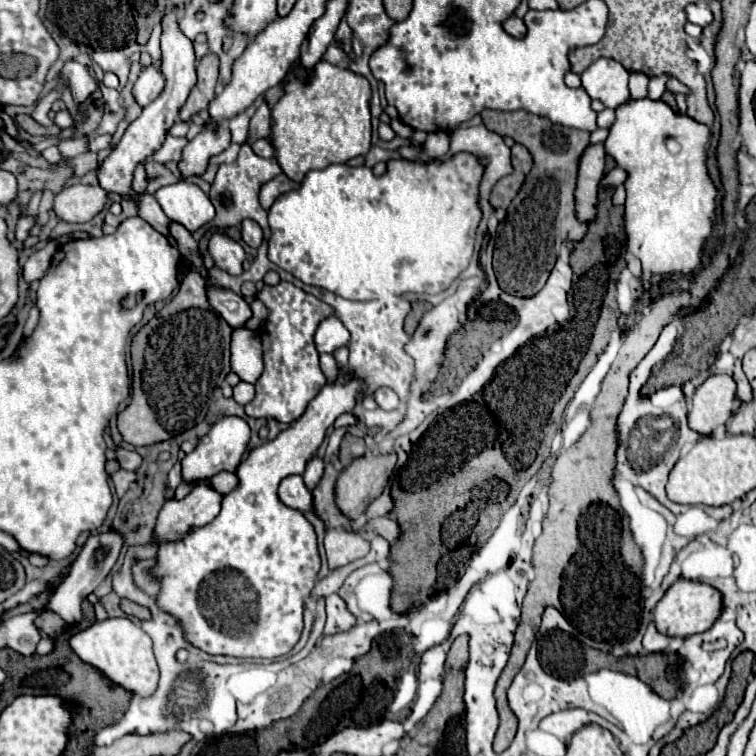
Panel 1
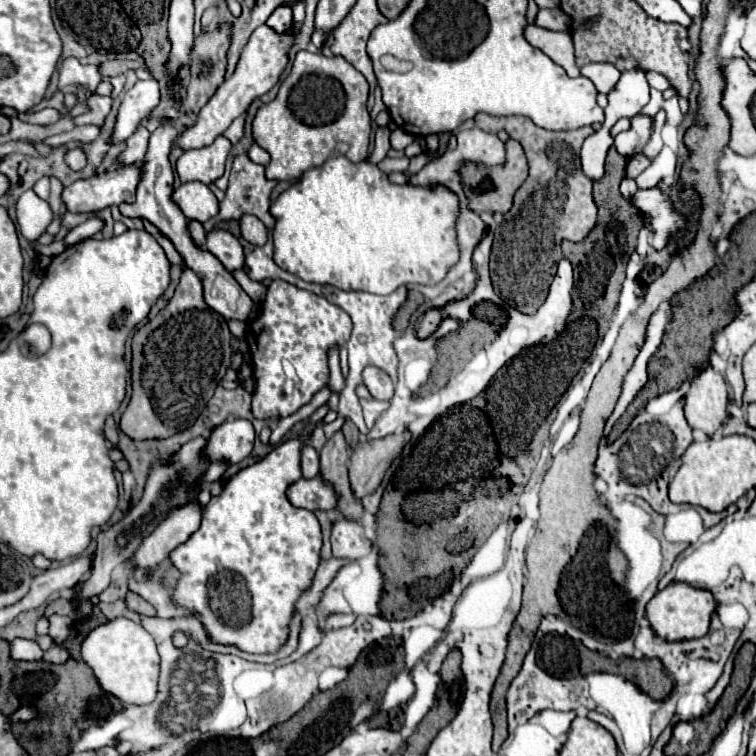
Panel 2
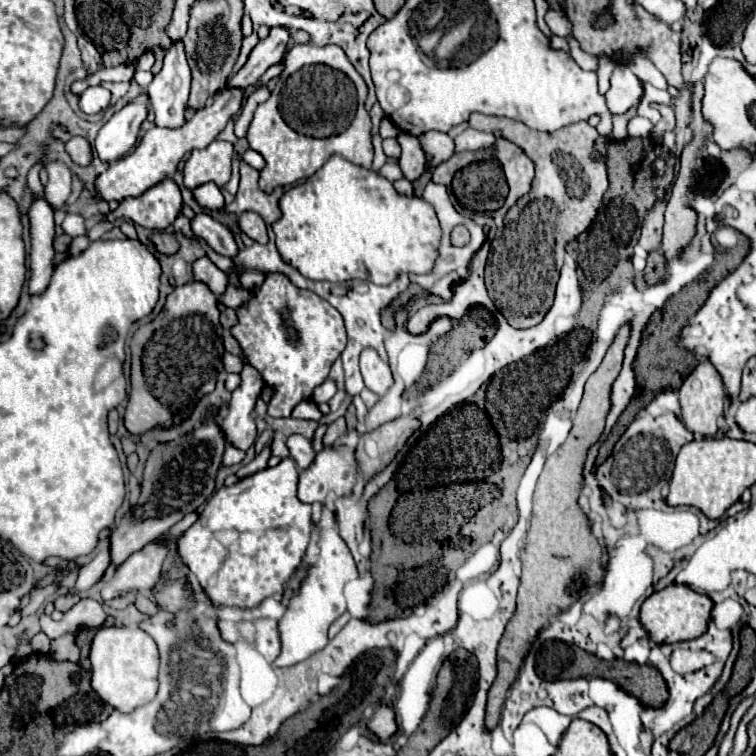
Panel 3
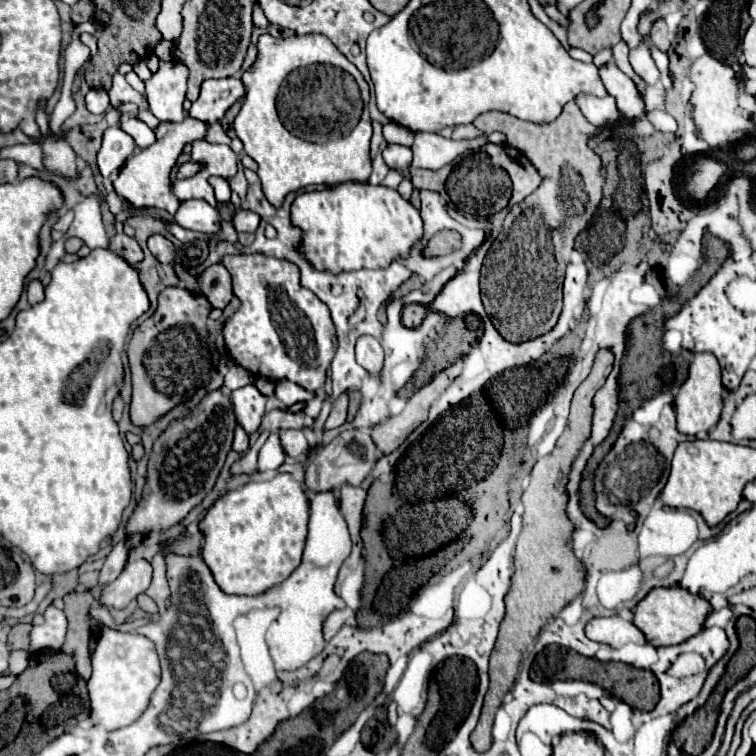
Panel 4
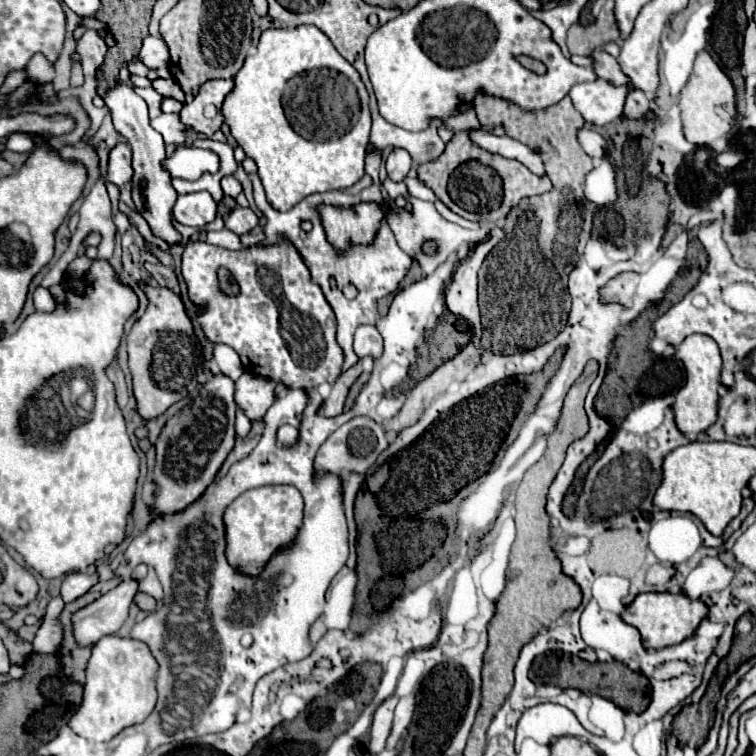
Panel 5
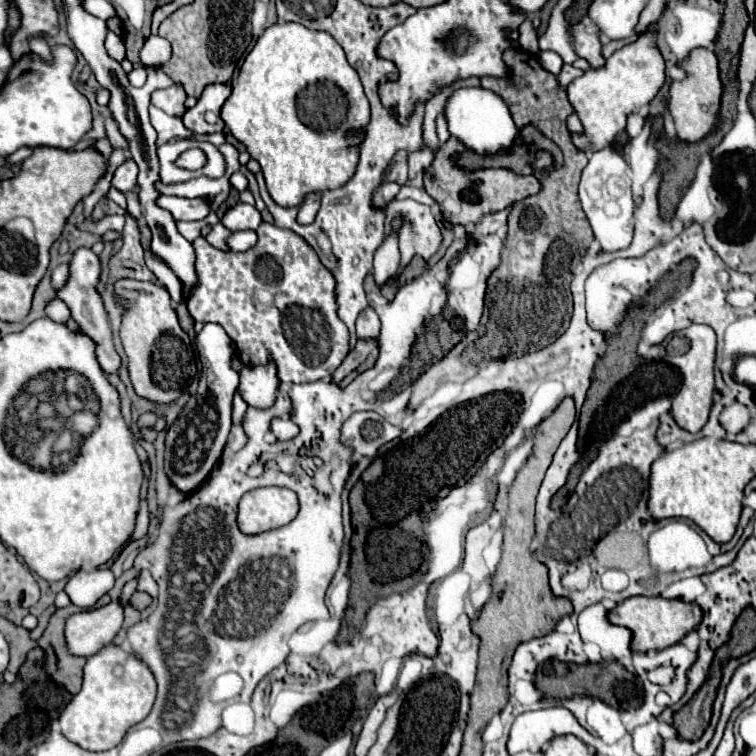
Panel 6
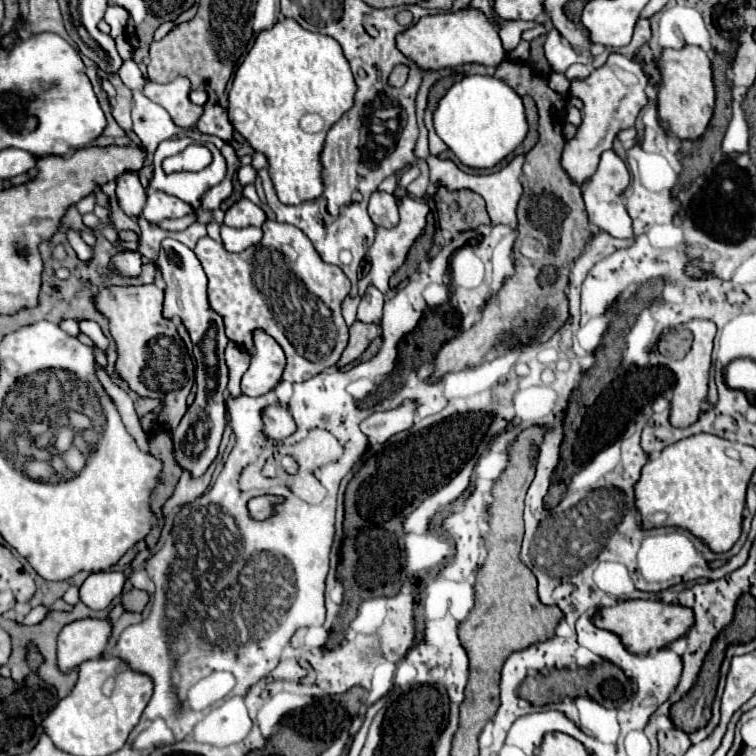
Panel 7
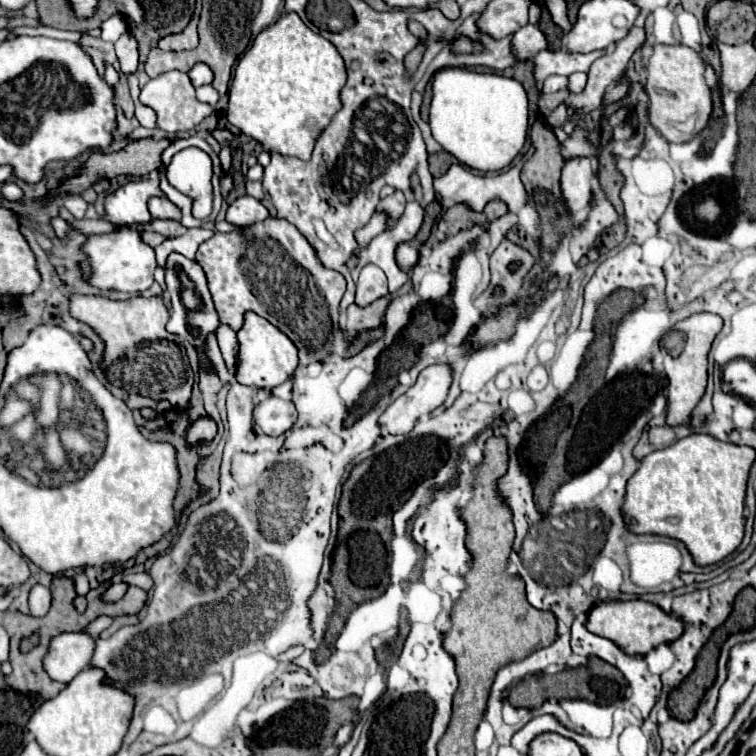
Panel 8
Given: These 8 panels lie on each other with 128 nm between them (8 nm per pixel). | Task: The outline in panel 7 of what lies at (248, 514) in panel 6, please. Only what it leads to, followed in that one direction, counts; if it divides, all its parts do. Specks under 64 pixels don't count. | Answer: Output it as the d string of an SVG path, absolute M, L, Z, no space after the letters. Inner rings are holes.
M262 494L262 496L254 496L248 502L248 512L250 518L254 520L268 520L276 514L276 508L284 502L282 496L272 496L272 494Z

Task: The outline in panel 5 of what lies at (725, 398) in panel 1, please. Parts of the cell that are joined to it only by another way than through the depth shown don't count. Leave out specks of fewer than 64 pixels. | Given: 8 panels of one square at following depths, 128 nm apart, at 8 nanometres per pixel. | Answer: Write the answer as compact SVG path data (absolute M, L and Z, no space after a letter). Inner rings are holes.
M692 334L688 336L680 346L678 346L678 358L684 362L686 370L686 384L678 390L676 400L674 400L674 418L676 426L682 434L694 436L704 432L716 422L718 414L718 386L720 386L720 352L718 346L712 338L704 334Z

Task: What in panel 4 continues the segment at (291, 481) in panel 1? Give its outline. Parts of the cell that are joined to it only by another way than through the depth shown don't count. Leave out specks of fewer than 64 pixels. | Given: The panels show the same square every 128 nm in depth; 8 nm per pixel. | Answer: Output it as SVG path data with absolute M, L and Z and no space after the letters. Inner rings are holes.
M366 428L346 430L310 458L310 462L306 466L304 488L308 494L316 494L316 492L334 490L342 484L358 486L368 476L368 472L374 468L376 458L378 458L378 452L376 452L374 442L370 438L370 430L366 430Z

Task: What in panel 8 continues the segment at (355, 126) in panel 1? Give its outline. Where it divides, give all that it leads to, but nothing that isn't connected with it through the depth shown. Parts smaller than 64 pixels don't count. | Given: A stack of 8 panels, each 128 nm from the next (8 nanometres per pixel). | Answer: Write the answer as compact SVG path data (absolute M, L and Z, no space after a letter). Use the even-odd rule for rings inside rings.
M290 12L278 18L278 22L274 22L272 26L264 28L256 36L252 48L238 62L230 86L230 102L226 118L246 136L258 140L266 152L280 152L282 156L310 160L316 138L312 136L310 130L304 128L304 120L308 118L308 114L318 114L320 124L328 126L332 122L332 116L342 108L340 92L346 84L346 78L348 78L346 66L336 46L330 40L322 38L320 34L312 32L296 12Z

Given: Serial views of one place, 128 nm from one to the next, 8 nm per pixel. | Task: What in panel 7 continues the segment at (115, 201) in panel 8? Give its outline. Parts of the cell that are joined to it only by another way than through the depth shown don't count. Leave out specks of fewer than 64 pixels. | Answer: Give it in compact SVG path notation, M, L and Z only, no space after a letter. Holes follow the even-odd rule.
M124 172L124 176L116 178L116 196L122 206L122 210L128 216L140 216L142 206L146 202L146 190L140 186L138 172Z

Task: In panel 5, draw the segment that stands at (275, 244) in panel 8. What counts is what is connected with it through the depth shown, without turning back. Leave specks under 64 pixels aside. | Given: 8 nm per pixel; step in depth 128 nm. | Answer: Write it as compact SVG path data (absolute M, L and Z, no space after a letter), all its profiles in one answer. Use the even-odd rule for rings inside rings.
M190 242L182 254L182 276L188 284L190 300L198 306L204 306L200 324L208 340L234 348L248 372L270 378L274 382L284 382L288 388L316 388L322 382L334 384L340 376L342 350L336 344L334 312L326 302L320 286L310 280L308 268L292 244L282 242L268 248L250 246L238 252L230 252L208 242ZM218 268L228 268L234 274L240 286L240 294L236 298L230 298L220 290L216 276Z

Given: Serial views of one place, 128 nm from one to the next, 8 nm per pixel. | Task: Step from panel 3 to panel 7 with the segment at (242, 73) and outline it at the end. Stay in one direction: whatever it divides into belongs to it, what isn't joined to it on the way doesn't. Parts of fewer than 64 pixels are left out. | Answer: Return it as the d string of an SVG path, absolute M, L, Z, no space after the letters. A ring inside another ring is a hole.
M208 90L208 102L204 104L204 112L202 112L200 120L196 122L196 128L202 134L216 134L224 142L228 142L232 138L232 124L226 116L226 108L218 104L216 94L212 90Z

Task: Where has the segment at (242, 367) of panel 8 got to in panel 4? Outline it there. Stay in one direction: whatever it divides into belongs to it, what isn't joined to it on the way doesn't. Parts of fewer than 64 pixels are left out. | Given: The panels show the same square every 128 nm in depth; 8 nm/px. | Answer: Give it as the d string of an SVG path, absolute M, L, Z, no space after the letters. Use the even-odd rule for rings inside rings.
M248 384L244 388L238 388L232 392L232 404L236 412L238 424L244 428L246 434L252 434L258 430L262 414L266 410L266 398L258 392L254 384Z

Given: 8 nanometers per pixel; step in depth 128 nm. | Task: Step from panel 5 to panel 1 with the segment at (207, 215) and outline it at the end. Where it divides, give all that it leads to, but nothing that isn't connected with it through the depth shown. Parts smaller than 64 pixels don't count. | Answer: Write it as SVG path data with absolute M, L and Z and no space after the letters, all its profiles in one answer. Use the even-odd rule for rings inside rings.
M212 234L210 244L208 244L208 252L212 254L216 266L232 276L240 276L242 274L242 262L244 262L244 250L238 242L234 242L232 238L224 236L224 234Z

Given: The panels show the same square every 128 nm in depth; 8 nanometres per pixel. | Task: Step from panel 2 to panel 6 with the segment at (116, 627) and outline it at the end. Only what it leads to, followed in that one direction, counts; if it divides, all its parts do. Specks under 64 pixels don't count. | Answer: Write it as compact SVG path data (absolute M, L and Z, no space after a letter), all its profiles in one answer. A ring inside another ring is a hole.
M106 644L88 658L84 666L82 690L60 714L60 730L84 750L108 750L120 744L128 728L142 722L156 700L156 680L150 668L132 650L122 650L116 644Z

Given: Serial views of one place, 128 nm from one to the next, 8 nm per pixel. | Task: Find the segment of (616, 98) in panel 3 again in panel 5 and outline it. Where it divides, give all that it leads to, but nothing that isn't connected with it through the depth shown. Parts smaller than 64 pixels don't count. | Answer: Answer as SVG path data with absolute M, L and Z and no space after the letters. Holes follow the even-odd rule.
M594 50L592 52L592 60L594 60L592 66L594 66L594 72L598 74L598 78L604 78L604 80L608 80L610 84L616 84L616 86L632 84L628 80L628 76L624 76L618 60L612 58L610 54L606 54L604 50ZM630 88L628 100L624 104L624 116L626 118L644 118L648 114L648 98L640 88Z

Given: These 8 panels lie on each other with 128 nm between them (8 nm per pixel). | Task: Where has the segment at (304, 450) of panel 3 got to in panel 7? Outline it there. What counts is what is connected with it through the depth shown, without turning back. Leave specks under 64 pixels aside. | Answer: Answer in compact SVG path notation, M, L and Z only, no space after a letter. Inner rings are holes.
M266 406L262 412L262 420L264 420L264 432L266 436L274 438L274 440L282 440L288 438L290 434L296 432L296 422L290 414L290 410L286 406Z

